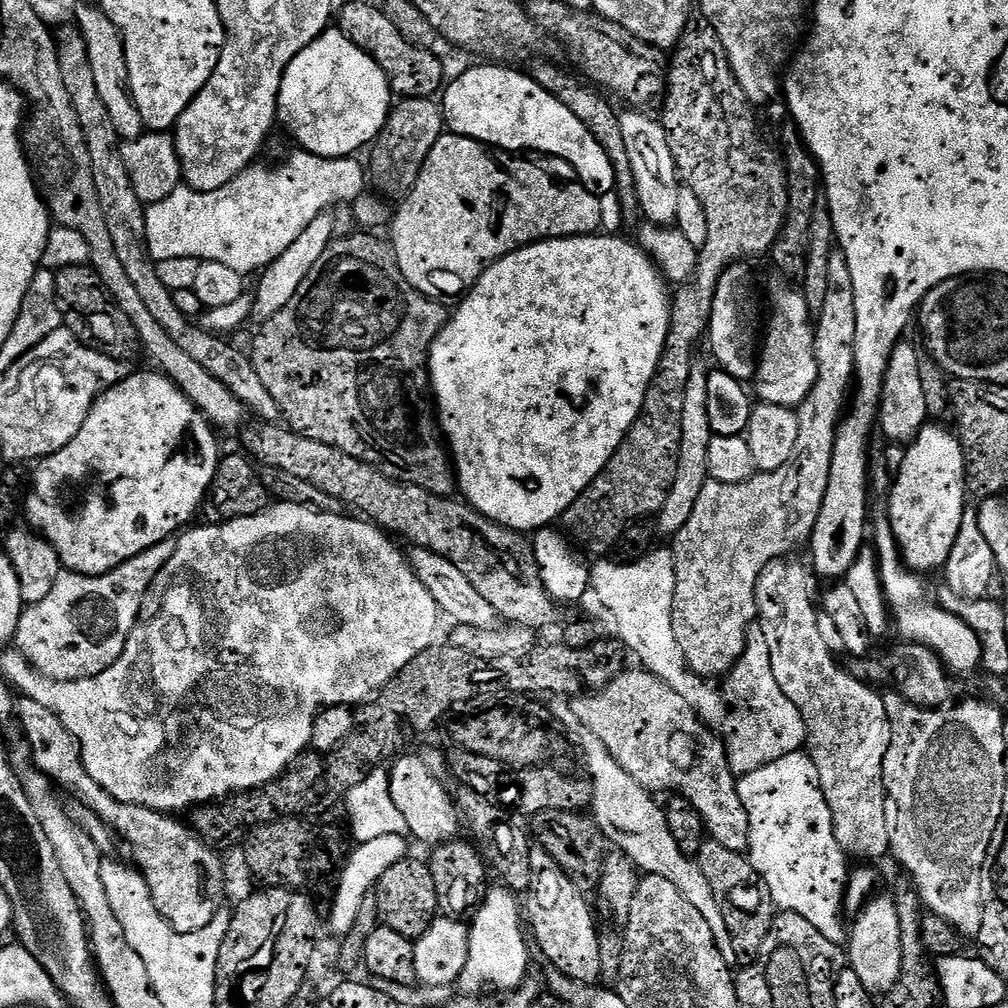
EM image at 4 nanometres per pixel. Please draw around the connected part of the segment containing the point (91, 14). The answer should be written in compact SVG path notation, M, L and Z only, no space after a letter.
M84 2L76 5L74 21L79 35L86 42L86 54L90 58L90 70L94 74L94 86L98 86L98 98L102 98L102 106L106 106L106 114L110 114L110 122L114 122L114 130L125 141L135 140L145 134L146 129L138 114L138 106L128 91L128 71L126 70L126 54L124 43L120 40L120 32L110 22L110 18L99 7L87 8Z

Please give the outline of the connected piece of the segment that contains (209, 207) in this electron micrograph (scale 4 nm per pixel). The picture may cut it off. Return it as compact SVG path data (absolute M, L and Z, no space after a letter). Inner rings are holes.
M296 150L277 168L247 168L218 190L195 192L179 186L164 201L147 205L146 238L153 261L190 258L222 262L241 274L259 273L276 259L322 214L339 200L355 201L366 188L366 168L356 158L328 160Z

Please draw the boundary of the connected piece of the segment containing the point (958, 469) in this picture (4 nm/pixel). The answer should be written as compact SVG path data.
M925 426L915 440L907 445L904 460L895 473L896 485L892 488L892 497L888 500L886 515L892 524L892 532L896 535L898 555L913 572L925 574L943 569L950 558L950 550L954 550L954 538L958 538L958 526L962 526L962 518L966 507L966 477L964 474L964 447L951 431L944 428Z

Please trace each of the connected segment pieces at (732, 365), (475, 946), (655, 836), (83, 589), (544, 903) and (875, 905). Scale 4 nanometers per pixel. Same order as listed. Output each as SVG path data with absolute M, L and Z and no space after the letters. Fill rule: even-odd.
M747 263L732 264L722 274L714 294L714 306L710 314L707 343L712 343L719 367L735 380L748 382L756 375L758 363L758 333L762 328L760 308L756 305L756 284ZM757 331L757 332L756 332Z
M491 887L483 906L473 917L469 927L466 966L456 983L463 995L481 997L489 992L503 994L517 990L527 979L528 938L523 926L522 906L517 900L511 889Z
M556 702L552 712L556 720L580 743L579 751L582 753L583 763L586 765L587 775L592 781L591 815L600 829L604 832L605 841L615 846L619 851L625 852L634 861L641 873L666 878L675 888L706 918L710 926L710 934L714 934L718 950L722 958L732 962L737 959L734 950L734 942L730 942L730 930L726 930L726 921L722 918L722 909L714 898L714 890L710 890L710 882L706 874L702 874L700 865L695 859L689 858L682 850L678 850L678 842L674 842L674 834L670 834L670 826L664 817L664 808L656 805L653 793L648 792L606 750L606 746L582 722L578 722L578 716L574 714L571 703Z
M175 539L163 540L150 546L150 550L122 562L105 576L61 571L54 590L50 590L42 602L25 607L18 622L15 647L51 680L85 680L102 674L102 670L114 666L129 647L151 582L174 557L175 549Z
M539 846L533 847L530 854L530 870L532 885L526 893L526 924L531 939L536 939L541 954L552 963L551 967L577 985L592 984L596 979L599 981L604 975L600 950L602 932L596 929L596 916L584 897L587 895Z
M883 894L872 897L866 907L853 919L854 926L851 925L849 933L849 943L846 948L846 958L850 970L858 976L862 981L862 986L865 986L868 993L873 997L881 997L897 984L898 978L901 976L902 966L902 938L901 938L901 922L898 919L898 910L895 899Z

